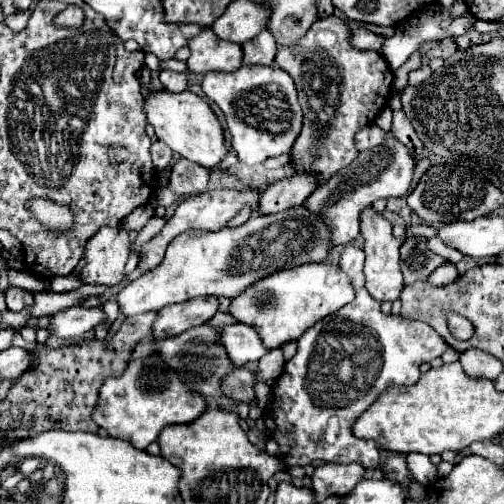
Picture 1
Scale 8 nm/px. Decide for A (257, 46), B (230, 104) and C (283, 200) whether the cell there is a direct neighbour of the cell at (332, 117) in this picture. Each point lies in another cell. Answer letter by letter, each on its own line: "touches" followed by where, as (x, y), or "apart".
A: touches (274, 53)
B: touches (297, 101)
C: touches (309, 173)

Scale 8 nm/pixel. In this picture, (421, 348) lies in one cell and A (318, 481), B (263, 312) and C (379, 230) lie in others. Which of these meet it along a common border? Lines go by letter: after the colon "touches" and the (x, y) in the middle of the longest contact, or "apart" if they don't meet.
A: touches (348, 463)
B: touches (340, 307)
C: touches (365, 278)

